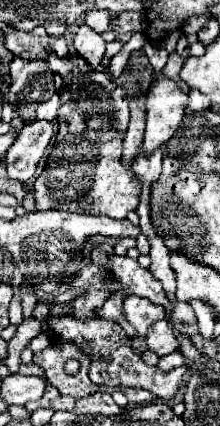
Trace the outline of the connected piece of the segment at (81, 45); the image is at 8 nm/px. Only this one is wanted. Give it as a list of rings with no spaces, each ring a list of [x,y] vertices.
[[[81,25],[75,39],[73,39],[73,47],[77,51],[79,57],[83,57],[91,69],[95,69],[105,53],[105,41],[101,39],[99,33],[95,33],[91,27]]]

